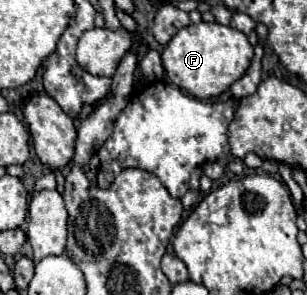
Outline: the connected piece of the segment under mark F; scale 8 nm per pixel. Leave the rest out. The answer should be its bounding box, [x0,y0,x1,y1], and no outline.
[162,22,254,100]

